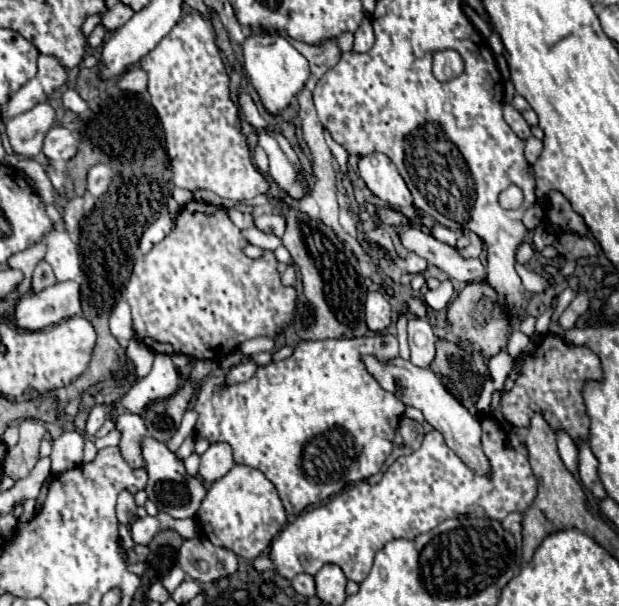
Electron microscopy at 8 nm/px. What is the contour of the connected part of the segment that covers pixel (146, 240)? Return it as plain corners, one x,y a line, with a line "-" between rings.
161,215
157,221
153,221
153,223
143,231
143,235
141,235
141,239
139,239
139,253
149,253
151,247
153,247
155,243
159,243
159,241
171,231
173,223
173,219
167,216
165,217
165,215

